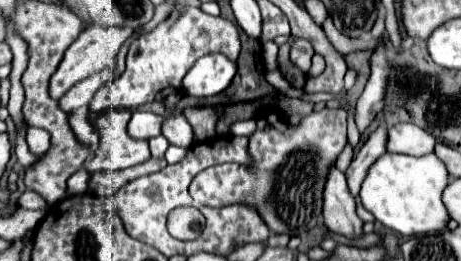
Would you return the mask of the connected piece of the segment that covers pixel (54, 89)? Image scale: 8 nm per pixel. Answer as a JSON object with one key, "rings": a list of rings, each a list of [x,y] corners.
{"rings":[[[91,27],[91,29],[85,29],[77,39],[75,43],[65,51],[65,57],[63,61],[59,63],[57,71],[53,73],[51,77],[51,85],[49,85],[49,93],[51,97],[55,99],[61,99],[63,93],[67,93],[75,83],[99,73],[101,69],[107,69],[107,67],[113,67],[115,65],[115,57],[121,49],[121,45],[131,37],[133,29],[131,27]]]}

